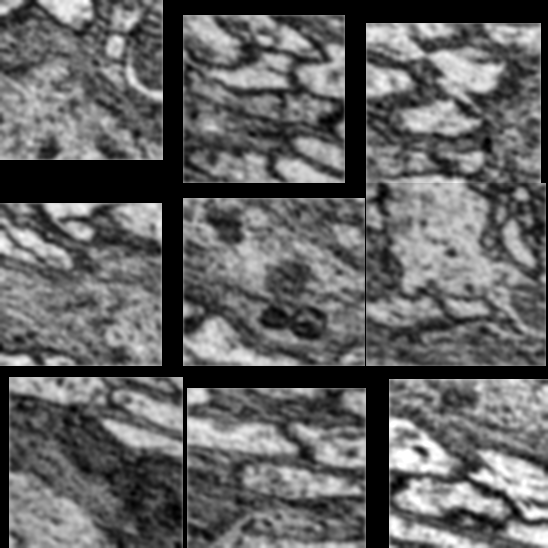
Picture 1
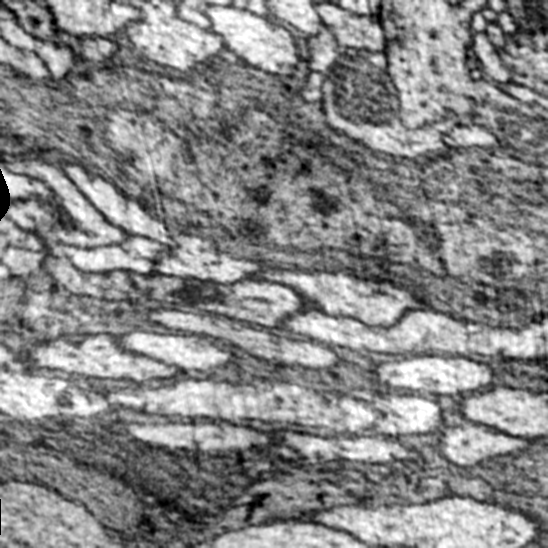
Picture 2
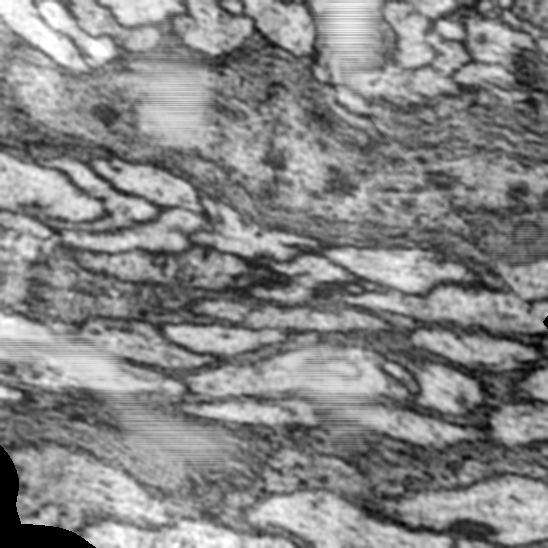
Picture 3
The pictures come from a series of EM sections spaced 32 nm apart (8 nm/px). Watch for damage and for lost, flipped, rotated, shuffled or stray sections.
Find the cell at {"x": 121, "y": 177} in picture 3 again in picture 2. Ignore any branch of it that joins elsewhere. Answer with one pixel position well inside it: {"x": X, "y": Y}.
{"x": 128, "y": 216}

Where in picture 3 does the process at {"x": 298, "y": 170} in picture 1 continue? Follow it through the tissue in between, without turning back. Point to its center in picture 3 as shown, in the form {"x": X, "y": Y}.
{"x": 224, "y": 343}

